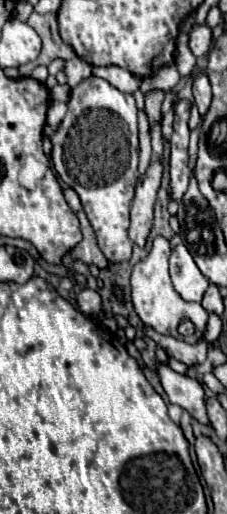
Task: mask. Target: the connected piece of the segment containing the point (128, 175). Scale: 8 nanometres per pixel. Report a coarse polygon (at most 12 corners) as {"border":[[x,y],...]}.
{"border":[[99,77],[71,89],[51,163],[107,261],[129,261],[137,105]]}

